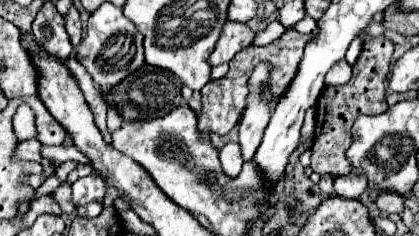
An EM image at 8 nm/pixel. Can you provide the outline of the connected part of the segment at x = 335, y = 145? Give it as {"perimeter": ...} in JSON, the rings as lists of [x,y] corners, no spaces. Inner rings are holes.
{"perimeter":[[[364,36],[362,52],[352,66],[352,80],[342,86],[324,86],[324,92],[316,104],[316,134],[314,134],[314,146],[312,146],[312,164],[310,168],[318,174],[336,174],[342,176],[346,170],[350,170],[350,164],[346,162],[346,150],[352,144],[350,128],[354,120],[360,114],[376,116],[382,114],[386,104],[386,76],[390,68],[394,46],[388,38],[372,38]]]}

